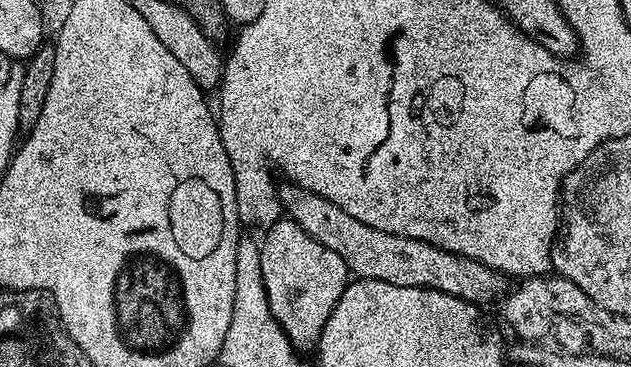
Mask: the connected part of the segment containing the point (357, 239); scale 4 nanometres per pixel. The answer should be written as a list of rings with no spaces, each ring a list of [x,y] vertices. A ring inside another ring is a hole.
[[[294,182],[282,185],[278,189],[278,197],[282,204],[282,211],[299,224],[301,230],[317,238],[321,246],[329,246],[333,254],[341,257],[352,277],[360,280],[380,280],[389,282],[393,286],[432,288],[438,292],[453,294],[457,298],[468,300],[470,304],[491,300],[504,291],[504,273],[468,256],[447,252],[429,242],[421,242],[385,230],[377,230],[373,226],[365,226],[365,222],[357,222],[353,214],[345,214],[345,210],[329,202],[329,198],[311,192],[308,188],[300,188]]]

